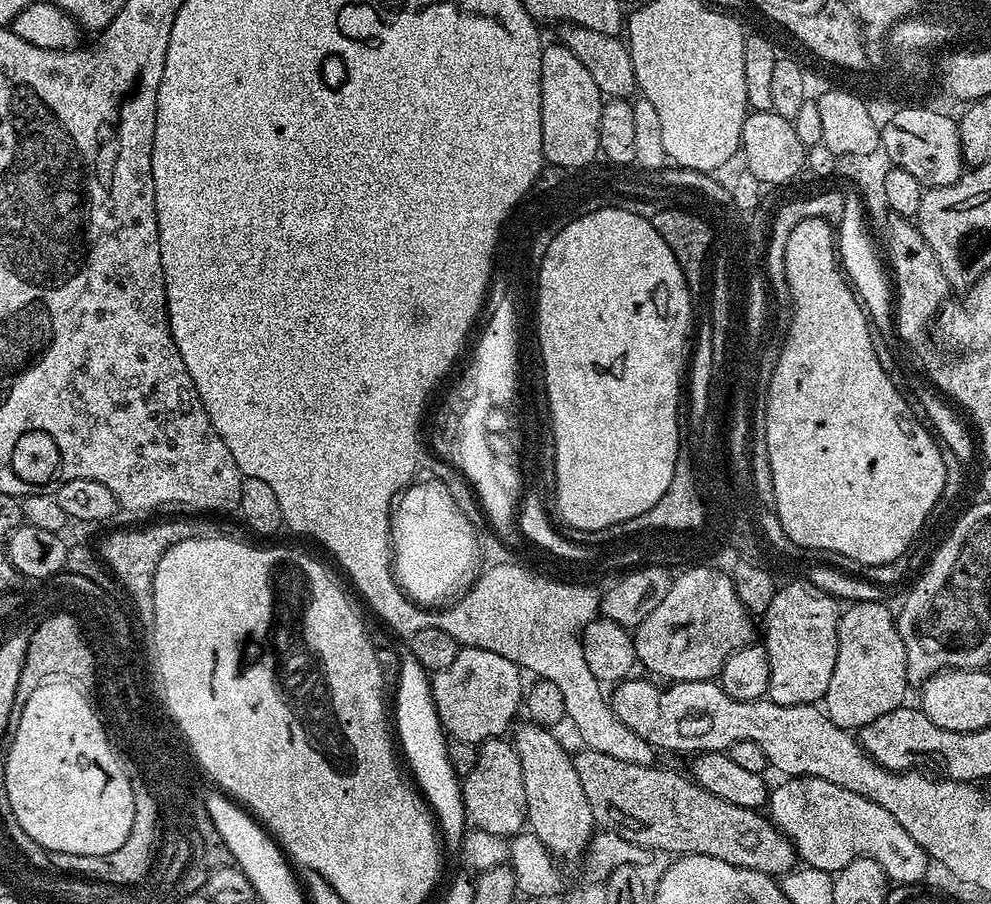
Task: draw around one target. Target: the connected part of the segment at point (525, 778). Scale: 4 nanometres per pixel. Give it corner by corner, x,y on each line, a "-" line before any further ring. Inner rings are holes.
524,722
520,729
515,729
514,743
518,762
522,762
522,783
526,790
527,827
548,848
553,857
561,861
572,860
575,856
583,857
589,840
594,835
594,821
590,802
586,802
586,794
582,794
582,782
578,782
578,770
574,770
573,753
562,748
561,743
554,738
551,728
544,728
541,724

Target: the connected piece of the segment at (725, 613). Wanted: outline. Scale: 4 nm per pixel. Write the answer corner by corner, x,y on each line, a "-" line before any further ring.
716,572
679,573
673,579
670,590
666,590
666,598
658,602
650,618
646,618
646,622
634,629
637,661
641,665
645,664
653,672
653,677
665,676
668,682
719,677
720,667
728,655
753,639
752,620
753,617
742,606
734,586
728,588
728,580
724,580
724,576
716,576

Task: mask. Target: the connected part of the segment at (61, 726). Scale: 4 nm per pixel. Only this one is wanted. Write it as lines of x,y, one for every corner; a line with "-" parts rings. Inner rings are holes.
49,682
34,690
26,702
26,710
22,710
18,734
14,734
7,747
2,789
9,796
18,826
22,826
38,846
50,852
102,855
118,850
118,846
126,842
126,834
130,834
130,826
134,826
132,796
126,793
116,759
102,746
100,728
87,695
75,683

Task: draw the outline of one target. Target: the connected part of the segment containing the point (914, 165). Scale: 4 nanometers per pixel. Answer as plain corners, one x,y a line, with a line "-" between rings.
900,108
880,129
883,155
892,159
895,167
914,174
925,189
950,186
965,171
966,165
960,145
960,125
944,112
932,108

